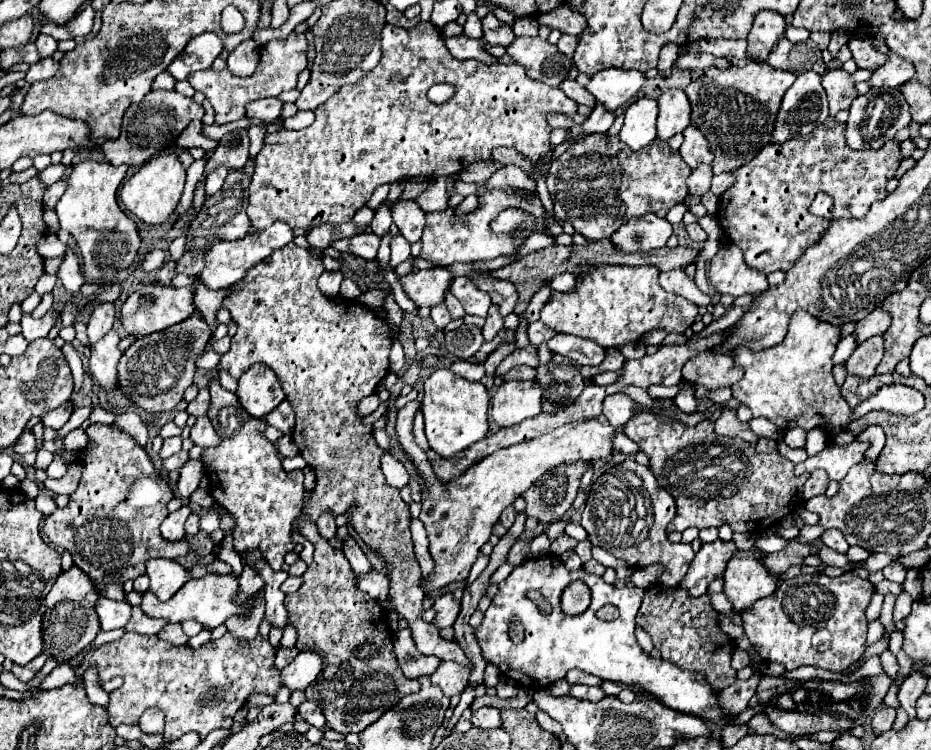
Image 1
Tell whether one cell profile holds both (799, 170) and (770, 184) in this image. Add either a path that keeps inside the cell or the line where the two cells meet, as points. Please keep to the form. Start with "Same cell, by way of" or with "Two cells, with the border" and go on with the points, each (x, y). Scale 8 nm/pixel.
Same cell, by way of (789, 172)

